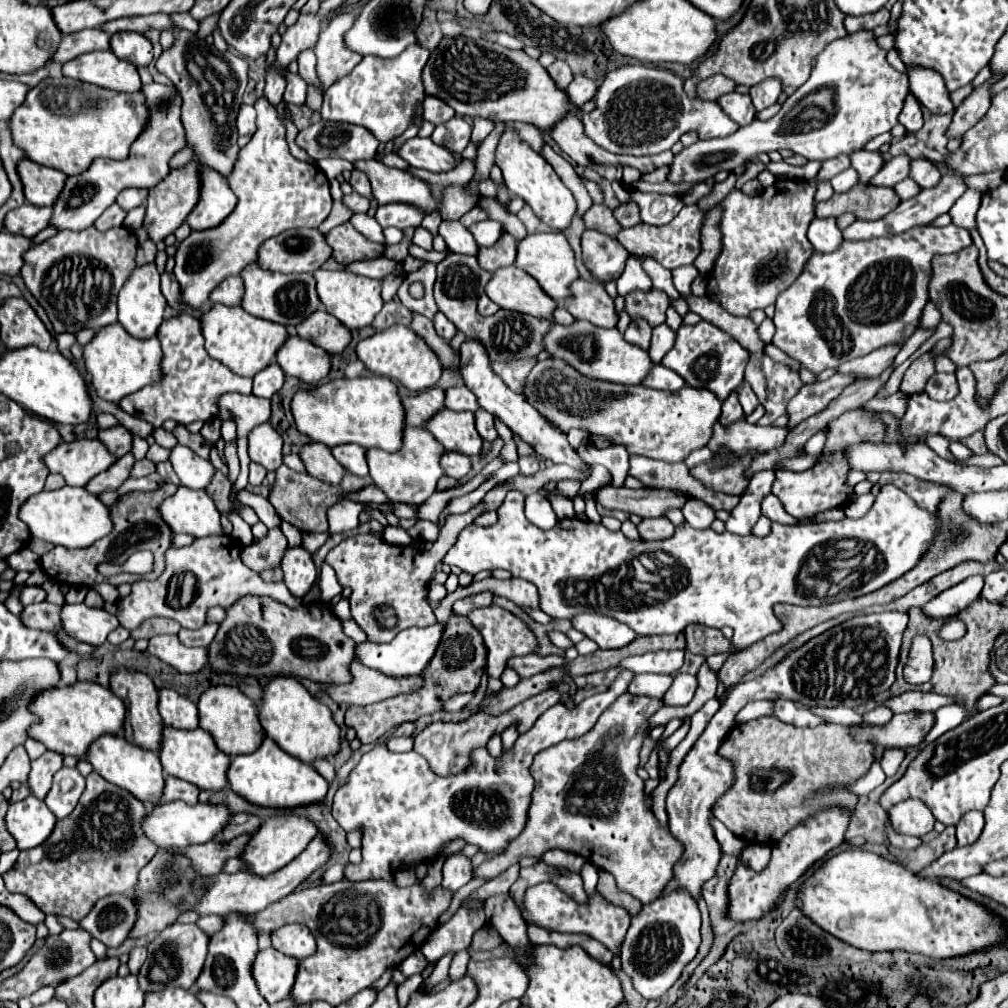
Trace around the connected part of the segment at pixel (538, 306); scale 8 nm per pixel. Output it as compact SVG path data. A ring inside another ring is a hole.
M510 265L492 273L486 285L486 295L508 311L518 311L524 315L534 315L538 319L552 319L558 303L542 293L538 281L526 271Z

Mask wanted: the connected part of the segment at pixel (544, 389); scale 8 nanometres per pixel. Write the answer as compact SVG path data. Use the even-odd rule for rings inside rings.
M544 359L536 363L528 375L524 395L550 423L554 423L564 433L568 433L570 427L586 427L590 429L590 433L610 437L612 443L624 443L628 453L646 455L666 463L684 461L692 449L704 447L710 441L710 435L714 433L714 423L718 423L722 407L722 401L712 391L702 391L690 385L684 385L678 391L656 391L646 389L642 385L630 387L630 385L596 381L580 375L560 359Z

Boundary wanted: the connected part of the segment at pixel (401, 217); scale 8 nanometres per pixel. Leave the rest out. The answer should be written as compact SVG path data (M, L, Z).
M388 203L386 207L378 207L376 221L386 227L418 227L422 223L424 215L418 211L418 207L410 207L410 203Z

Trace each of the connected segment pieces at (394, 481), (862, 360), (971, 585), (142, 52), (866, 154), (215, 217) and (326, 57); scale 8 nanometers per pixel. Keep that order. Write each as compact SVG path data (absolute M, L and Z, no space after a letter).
M406 427L404 429L404 445L396 453L388 453L382 449L368 449L368 467L370 477L390 499L406 501L406 503L424 503L434 491L438 479L444 475L440 459L446 453L442 445L436 443L434 435L430 435L428 429L420 427Z
M902 341L898 343L890 343L886 347L874 349L872 353L846 361L838 367L838 373L858 373L858 375L868 375L868 377L876 377L882 375L882 371L886 371L886 367L892 365L894 357L900 353L900 349L904 347Z
M972 575L968 579L964 579L962 583L942 591L942 595L930 599L930 603L926 603L922 607L922 611L930 617L952 617L956 615L958 611L962 611L964 607L968 607L978 595L980 595L980 589L984 585L984 577L982 575Z
M114 33L110 37L110 49L114 55L118 55L118 59L126 59L136 67L148 67L152 61L152 43L142 33Z
M862 149L862 151L856 151L856 153L850 155L850 163L858 171L860 183L866 185L880 171L884 159L882 159L880 151L866 151L866 149Z
M198 165L198 175L202 179L202 195L188 215L186 223L194 231L204 231L220 225L234 209L236 197L228 185L228 181L214 169L206 165Z
M352 13L336 15L320 31L320 37L318 37L318 43L314 47L314 53L318 57L316 71L318 71L322 93L332 83L336 83L344 75L348 75L360 63L360 59L362 59L360 55L348 51L344 47L344 43L342 43L342 35L350 29L350 23L352 21L354 21L354 15Z

